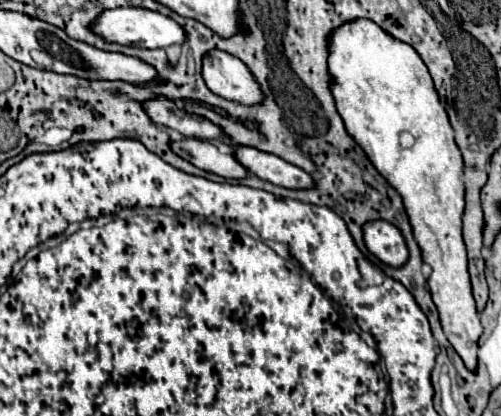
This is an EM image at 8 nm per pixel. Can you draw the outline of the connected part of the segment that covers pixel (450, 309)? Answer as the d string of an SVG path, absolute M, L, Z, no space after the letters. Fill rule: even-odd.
M356 19L354 23L346 23L332 33L328 71L332 79L332 95L336 99L336 109L342 115L348 133L360 143L368 159L374 163L378 173L402 195L404 207L410 215L410 225L414 229L414 237L422 249L426 263L432 267L432 275L428 279L428 287L432 299L440 313L440 325L450 345L462 357L464 365L476 373L478 369L478 339L484 333L476 303L470 289L470 275L466 269L466 247L462 241L462 211L464 211L464 183L462 183L462 153L454 141L454 131L450 127L444 105L438 99L432 77L422 63L420 55L408 45L392 35L386 35L382 27L378 27L370 19ZM404 135L412 135L412 143L402 143Z

